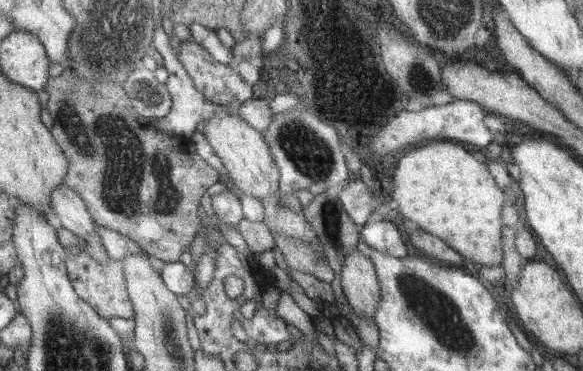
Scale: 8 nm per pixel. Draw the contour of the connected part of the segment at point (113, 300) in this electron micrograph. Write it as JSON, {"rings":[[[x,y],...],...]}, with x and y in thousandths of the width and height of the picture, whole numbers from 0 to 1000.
{"rings":[[[118,671],[118,747],[129,763],[129,779],[136,795],[163,827],[177,854],[208,854],[208,860],[232,860],[232,817],[225,811],[225,784],[218,774],[218,747],[214,747],[214,714],[211,704],[201,704],[190,693],[187,709],[166,709],[146,671],[139,682],[125,682]]]}

